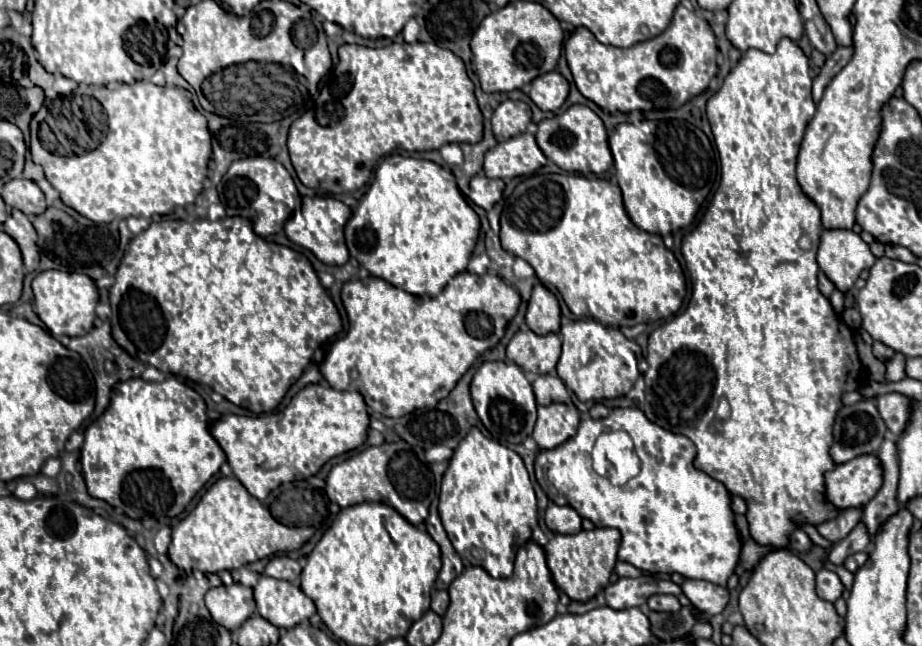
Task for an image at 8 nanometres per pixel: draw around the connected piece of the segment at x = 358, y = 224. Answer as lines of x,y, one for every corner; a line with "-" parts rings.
397,153
387,155
377,167
369,191
363,195
357,211
345,227
347,249
351,257
359,261
359,265
363,265
371,275
381,277
391,285
419,297
437,297
453,275
465,271
467,261
475,249
477,235
479,217
459,191
455,175
433,161
403,157

